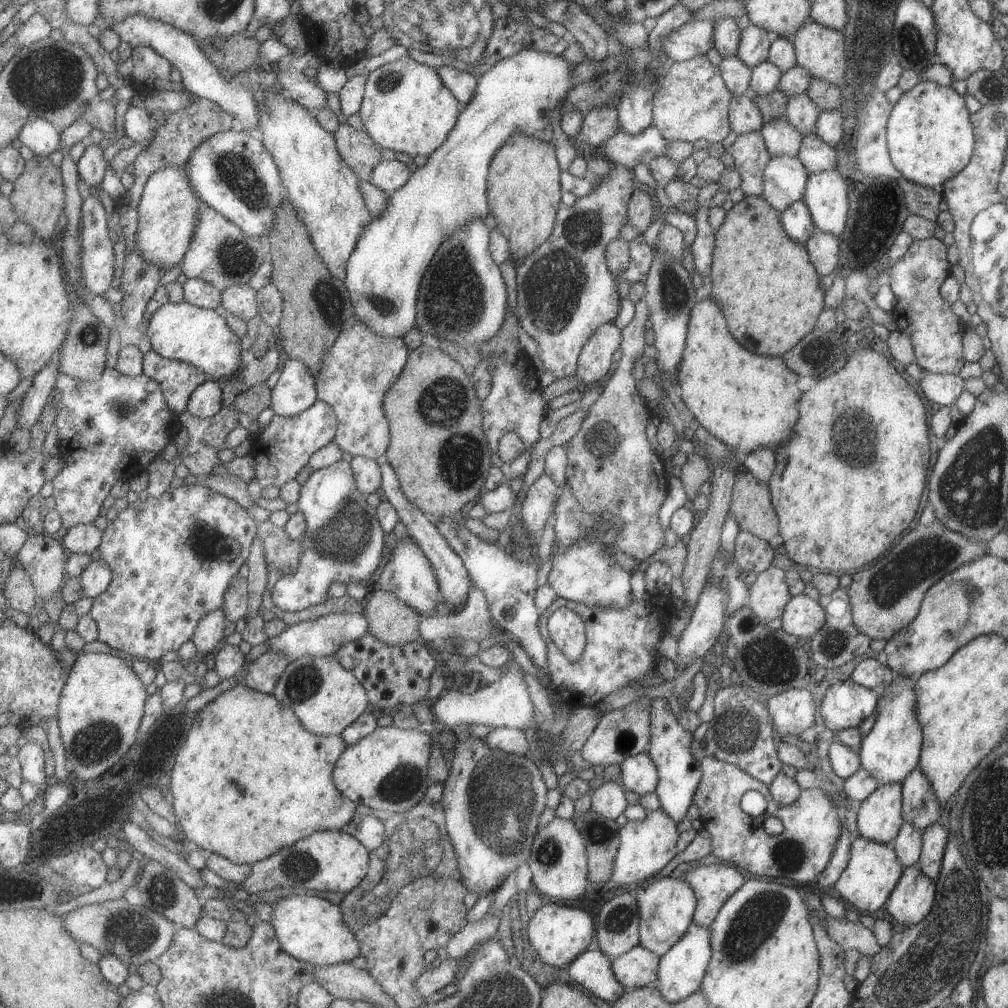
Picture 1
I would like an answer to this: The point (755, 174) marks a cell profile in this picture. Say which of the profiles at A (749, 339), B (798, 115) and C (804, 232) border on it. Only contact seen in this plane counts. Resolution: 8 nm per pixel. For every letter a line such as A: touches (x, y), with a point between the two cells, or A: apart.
A: touches (752, 194)
B: apart
C: apart

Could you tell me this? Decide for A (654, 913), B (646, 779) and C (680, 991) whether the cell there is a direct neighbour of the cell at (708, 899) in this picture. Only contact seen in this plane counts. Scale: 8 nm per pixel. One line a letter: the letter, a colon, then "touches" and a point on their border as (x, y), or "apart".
A: touches (693, 895)
B: apart
C: touches (699, 925)

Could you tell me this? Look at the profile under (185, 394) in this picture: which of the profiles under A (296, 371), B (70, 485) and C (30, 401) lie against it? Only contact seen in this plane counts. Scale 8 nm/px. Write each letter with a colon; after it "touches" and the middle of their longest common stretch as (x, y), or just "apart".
A: apart
B: touches (163, 393)
C: apart

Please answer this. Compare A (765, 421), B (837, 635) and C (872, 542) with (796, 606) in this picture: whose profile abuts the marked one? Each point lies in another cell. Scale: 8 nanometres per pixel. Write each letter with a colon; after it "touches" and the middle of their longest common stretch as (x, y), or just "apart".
A: apart
B: touches (823, 616)
C: apart

